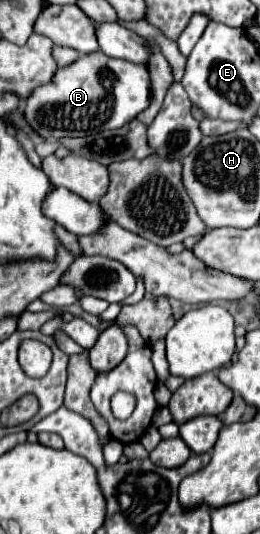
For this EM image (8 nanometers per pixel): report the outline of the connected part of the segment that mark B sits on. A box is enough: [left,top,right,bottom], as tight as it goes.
[26,52,150,140]

